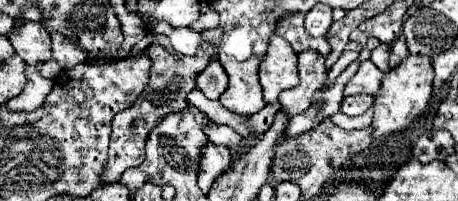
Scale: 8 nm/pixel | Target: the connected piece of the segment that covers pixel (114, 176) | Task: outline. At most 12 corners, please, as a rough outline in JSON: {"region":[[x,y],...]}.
{"region":[[148,46],[146,92],[112,122],[102,182],[144,162],[154,124],[188,108],[216,48],[194,56]]}

